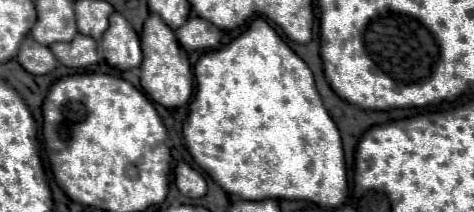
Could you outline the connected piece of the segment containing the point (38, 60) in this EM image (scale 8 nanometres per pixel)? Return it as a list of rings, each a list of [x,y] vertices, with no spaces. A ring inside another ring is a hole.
[[[30,36],[22,42],[22,48],[18,52],[18,62],[24,70],[28,70],[30,74],[36,74],[36,76],[38,74],[48,74],[56,66],[56,58],[50,52],[50,48],[38,44]]]

